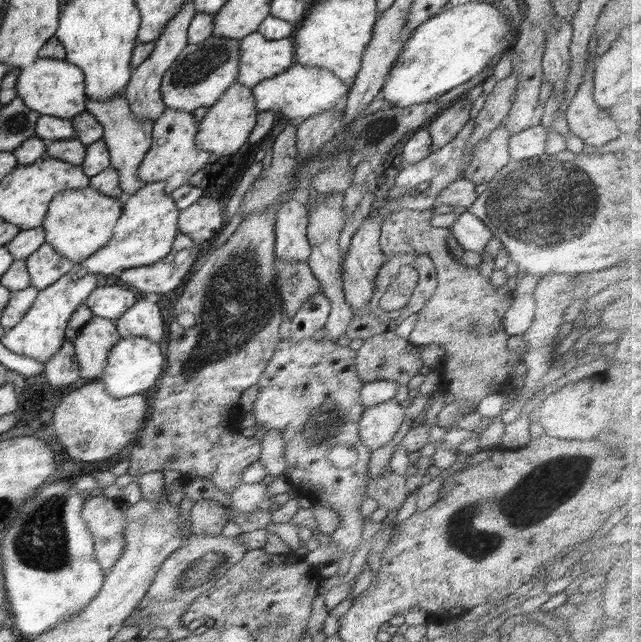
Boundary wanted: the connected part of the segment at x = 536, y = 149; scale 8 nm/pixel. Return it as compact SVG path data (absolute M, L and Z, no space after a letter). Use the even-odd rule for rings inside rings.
M542 124L533 126L522 132L511 134L509 138L509 155L512 161L523 161L534 158L545 152L546 127Z

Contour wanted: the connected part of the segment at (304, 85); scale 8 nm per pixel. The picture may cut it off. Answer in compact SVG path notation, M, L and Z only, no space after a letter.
M295 63L282 74L260 81L250 89L253 92L258 112L268 110L280 112L295 123L301 123L315 114L336 108L338 100L348 90L348 87L329 70Z

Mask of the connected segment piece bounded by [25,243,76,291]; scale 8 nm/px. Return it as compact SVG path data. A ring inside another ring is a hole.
M44 243L28 258L25 258L31 285L36 291L52 286L60 277L72 270L76 264L73 260L61 255L52 245Z

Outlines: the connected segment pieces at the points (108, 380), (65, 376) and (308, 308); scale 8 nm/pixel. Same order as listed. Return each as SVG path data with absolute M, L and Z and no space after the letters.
M121 337L111 348L107 356L107 363L97 381L101 381L106 386L106 391L110 396L127 398L152 388L161 377L164 366L166 366L166 360L162 355L159 343L150 342L147 338L142 337Z
M66 339L62 343L61 349L45 362L43 372L50 384L66 386L66 384L80 382L81 372L79 368L74 345Z
M323 292L311 294L290 318L288 339L301 342L302 339L312 338L328 322L330 311L331 300Z

